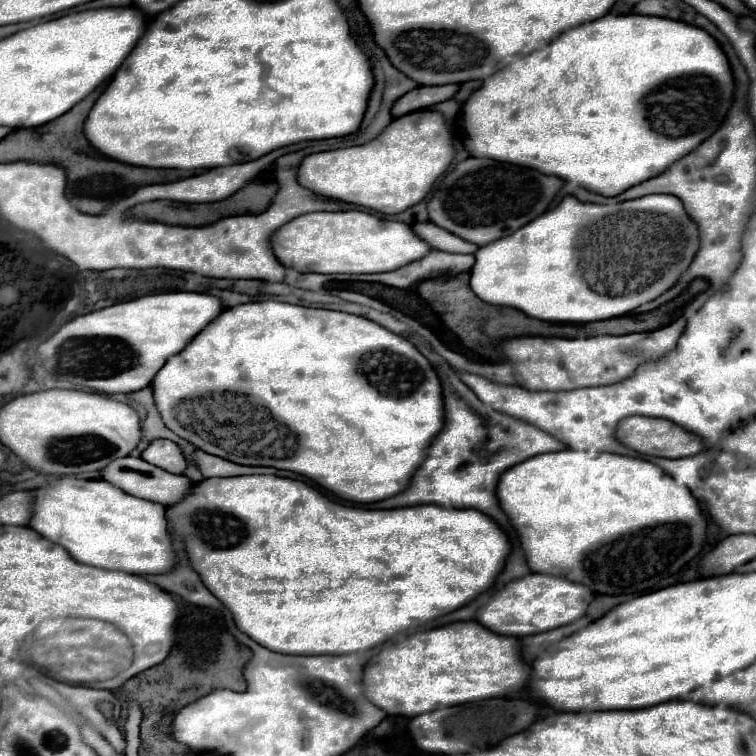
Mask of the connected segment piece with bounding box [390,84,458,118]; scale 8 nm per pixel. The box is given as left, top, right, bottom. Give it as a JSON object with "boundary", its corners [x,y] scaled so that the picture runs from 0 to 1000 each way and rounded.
{"boundary":[[[590,111],[590,114],[553,114],[542,122],[537,122],[534,127],[529,127],[516,148],[521,156],[529,156],[534,151],[550,148],[550,146],[561,146],[569,143],[579,135],[590,135],[595,132],[601,124],[606,122],[606,111]]]}

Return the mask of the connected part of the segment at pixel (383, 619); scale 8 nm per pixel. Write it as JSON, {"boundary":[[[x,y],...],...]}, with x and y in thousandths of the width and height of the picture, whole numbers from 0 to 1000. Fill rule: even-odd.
{"boundary":[[[307,630],[307,632],[272,632],[257,646],[251,646],[251,656],[238,661],[230,669],[220,669],[220,685],[228,688],[230,701],[243,712],[243,728],[249,733],[251,749],[262,757],[270,775],[307,810],[312,831],[328,839],[341,852],[357,857],[360,862],[378,862],[378,865],[466,865],[476,860],[487,860],[497,852],[511,849],[526,836],[540,833],[542,828],[553,828],[553,815],[542,815],[526,794],[516,794],[516,788],[590,788],[595,778],[601,783],[616,783],[616,794],[611,802],[627,794],[632,786],[643,783],[661,754],[667,751],[669,735],[675,733],[675,720],[669,706],[659,698],[653,688],[632,675],[603,675],[603,672],[582,672],[577,667],[558,667],[558,669],[540,669],[540,672],[521,672],[521,675],[476,675],[466,669],[455,669],[447,664],[437,664],[429,653],[415,648],[399,635],[370,632],[370,630]],[[653,720],[669,720],[669,735],[659,741],[648,725]]]}

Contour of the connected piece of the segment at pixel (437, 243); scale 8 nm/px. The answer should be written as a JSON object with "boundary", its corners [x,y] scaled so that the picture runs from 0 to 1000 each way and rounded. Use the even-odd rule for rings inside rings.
{"boundary":[[[550,294],[550,296],[545,296],[545,307],[550,312],[558,312],[558,317],[563,317],[563,323],[569,323],[569,328],[574,328],[574,331],[606,333],[606,336],[627,336],[632,331],[630,323],[601,312],[601,310],[590,307],[587,302],[574,299],[571,294]]]}

